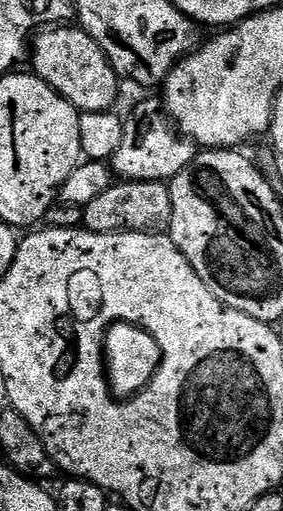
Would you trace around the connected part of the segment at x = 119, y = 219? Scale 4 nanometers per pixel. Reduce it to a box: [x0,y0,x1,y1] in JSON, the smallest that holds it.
[81,182,172,234]

